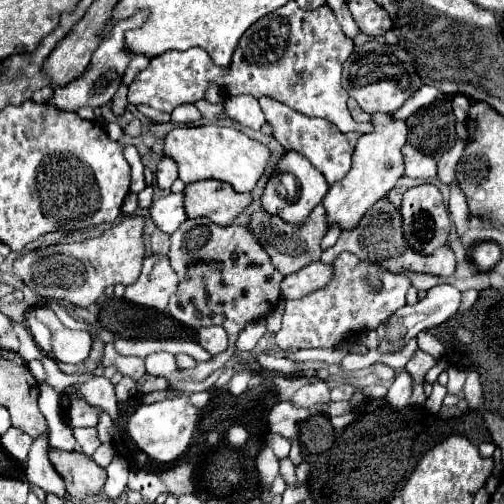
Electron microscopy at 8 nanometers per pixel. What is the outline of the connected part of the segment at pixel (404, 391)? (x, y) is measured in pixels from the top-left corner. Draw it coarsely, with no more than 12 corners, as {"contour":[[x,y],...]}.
{"contour":[[413,376],[395,378],[385,400],[395,408],[409,404]]}

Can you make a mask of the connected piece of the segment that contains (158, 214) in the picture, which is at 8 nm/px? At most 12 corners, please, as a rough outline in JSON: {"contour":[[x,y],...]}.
{"contour":[[185,192],[151,204],[151,218],[173,234],[187,220]]}

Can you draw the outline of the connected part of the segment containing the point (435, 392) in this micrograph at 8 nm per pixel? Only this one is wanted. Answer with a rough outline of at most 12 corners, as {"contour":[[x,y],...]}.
{"contour":[[437,381],[433,383],[432,393],[425,402],[429,412],[437,414],[447,390]]}

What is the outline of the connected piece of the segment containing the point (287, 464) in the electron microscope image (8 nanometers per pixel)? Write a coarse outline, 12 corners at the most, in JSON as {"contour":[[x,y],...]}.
{"contour":[[289,458],[279,460],[287,486],[297,486],[295,466]]}

